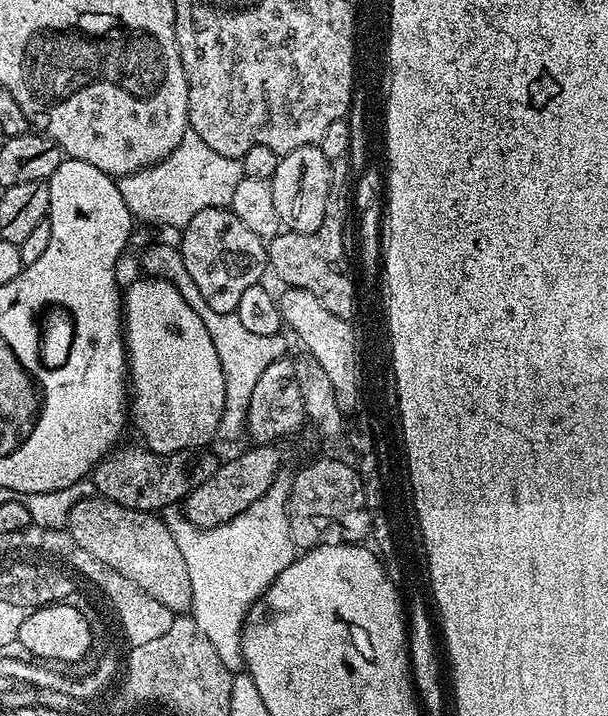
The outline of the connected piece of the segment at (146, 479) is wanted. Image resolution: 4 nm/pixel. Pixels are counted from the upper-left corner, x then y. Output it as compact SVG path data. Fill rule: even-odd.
M143 446L124 447L113 448L103 460L99 460L90 473L90 479L99 495L130 510L159 513L169 506L179 505L191 492L198 490L198 486L202 486L202 482L206 482L206 478L210 478L218 467L218 459L208 446L178 450L169 456Z

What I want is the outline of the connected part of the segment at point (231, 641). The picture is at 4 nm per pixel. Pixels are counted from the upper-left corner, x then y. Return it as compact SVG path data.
M291 475L276 476L270 490L266 490L254 506L246 506L242 514L213 528L196 528L180 510L168 510L162 516L170 534L174 534L174 542L178 542L178 550L182 550L186 570L190 570L190 615L198 630L210 638L210 646L214 646L218 658L222 658L222 666L234 674L245 671L244 655L240 649L240 629L245 615L263 597L272 580L282 574L282 570L286 570L298 555L294 538L290 538L288 521L291 489Z

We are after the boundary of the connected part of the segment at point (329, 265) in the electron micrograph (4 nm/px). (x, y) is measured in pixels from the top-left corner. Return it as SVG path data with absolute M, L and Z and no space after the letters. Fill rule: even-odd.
M343 156L332 161L332 181L330 182L330 198L326 202L326 218L322 218L322 226L318 226L318 230L314 230L310 234L302 234L301 232L281 231L280 235L273 236L267 241L268 250L268 268L281 280L281 285L289 288L301 288L310 294L314 294L314 298L318 298L318 302L322 302L322 306L326 306L326 310L330 310L330 314L338 314L339 317L348 315L351 311L351 284L348 281L348 273L352 267L353 261L348 259L348 248L344 245L344 223L348 220L348 204L350 208L350 188L348 192L349 157Z

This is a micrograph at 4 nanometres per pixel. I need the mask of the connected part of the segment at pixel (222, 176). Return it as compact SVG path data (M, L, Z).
M189 130L182 134L182 142L178 142L178 146L165 160L144 168L141 172L131 172L119 177L116 185L133 221L165 224L168 228L182 230L190 222L190 218L194 218L194 214L202 210L229 207L238 182L242 182L244 177L237 157L218 154L218 150L206 146L206 142L198 138L198 134Z

